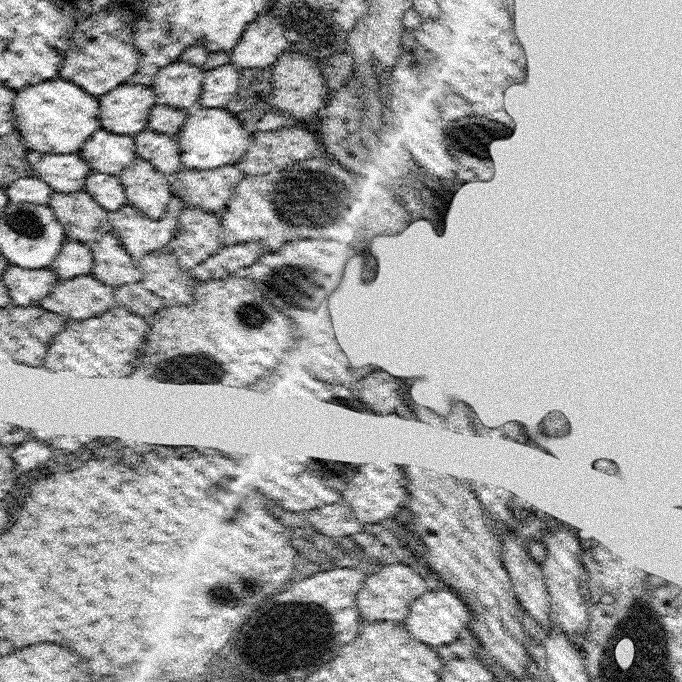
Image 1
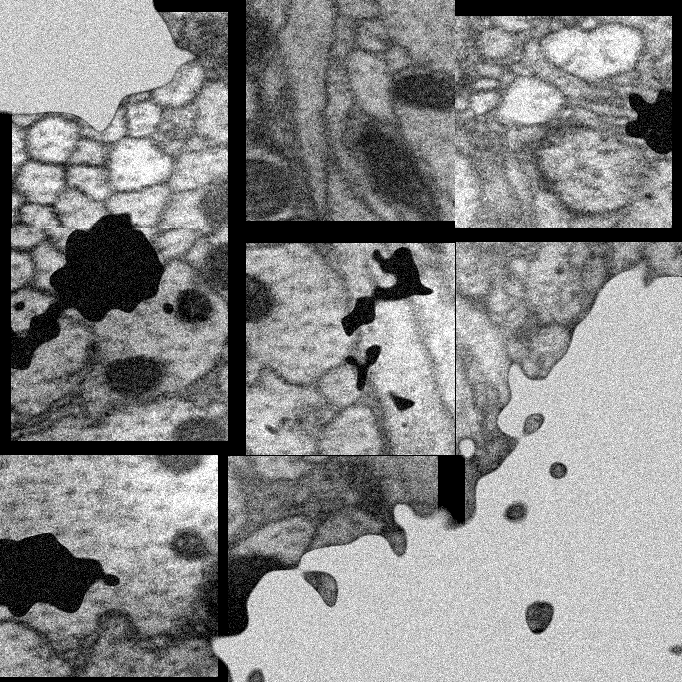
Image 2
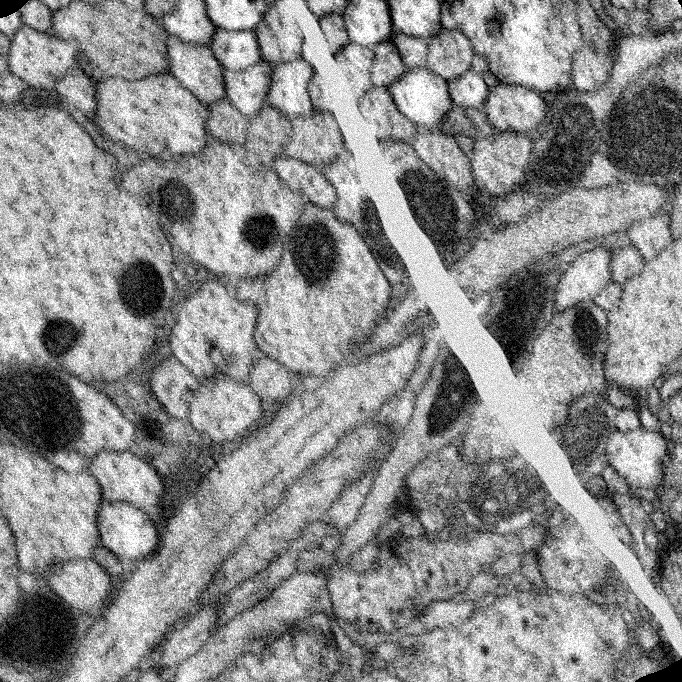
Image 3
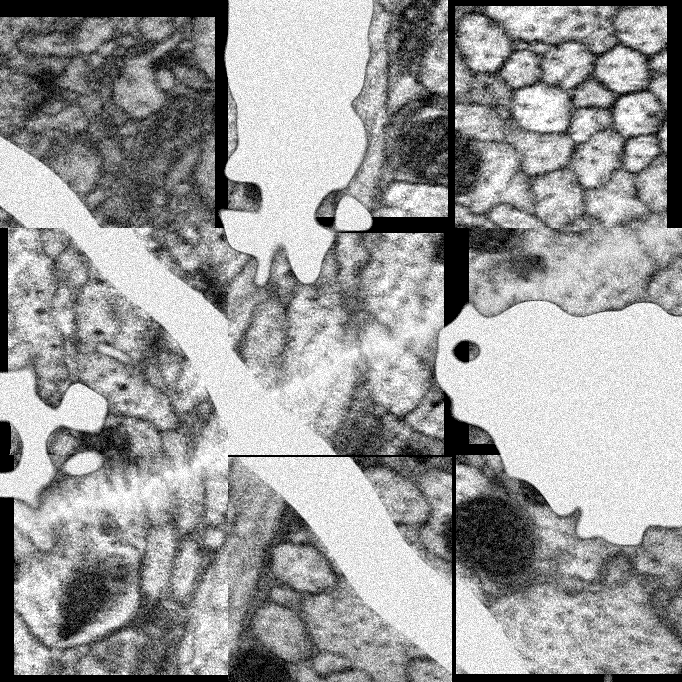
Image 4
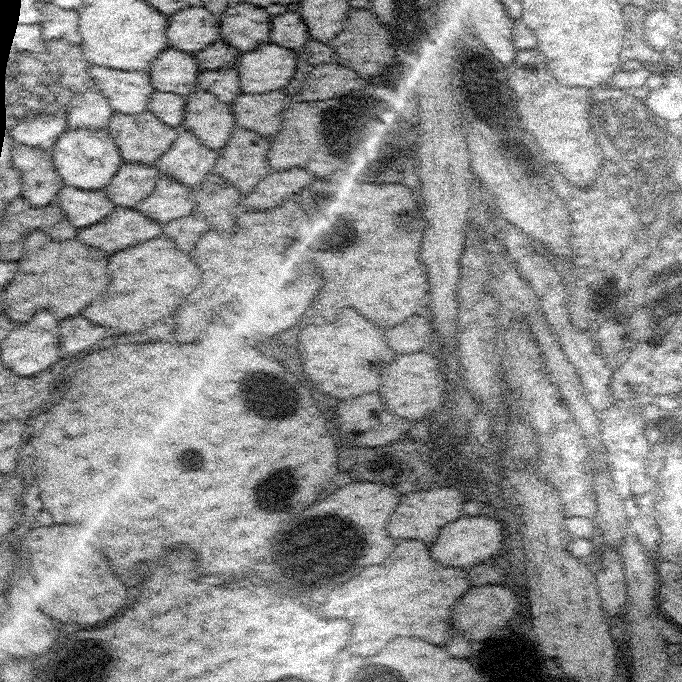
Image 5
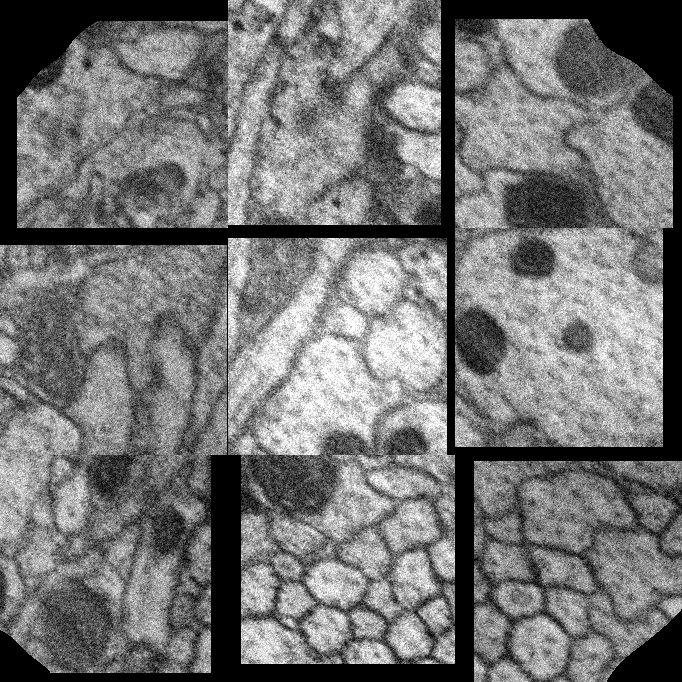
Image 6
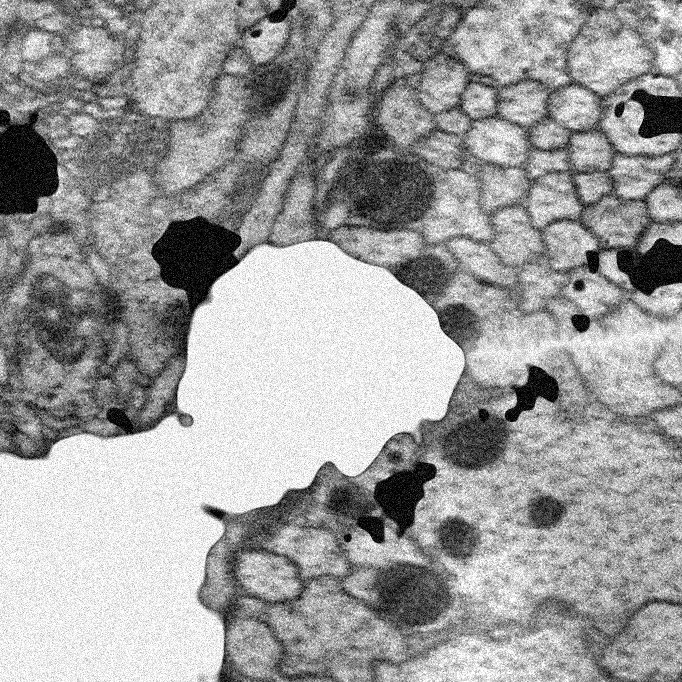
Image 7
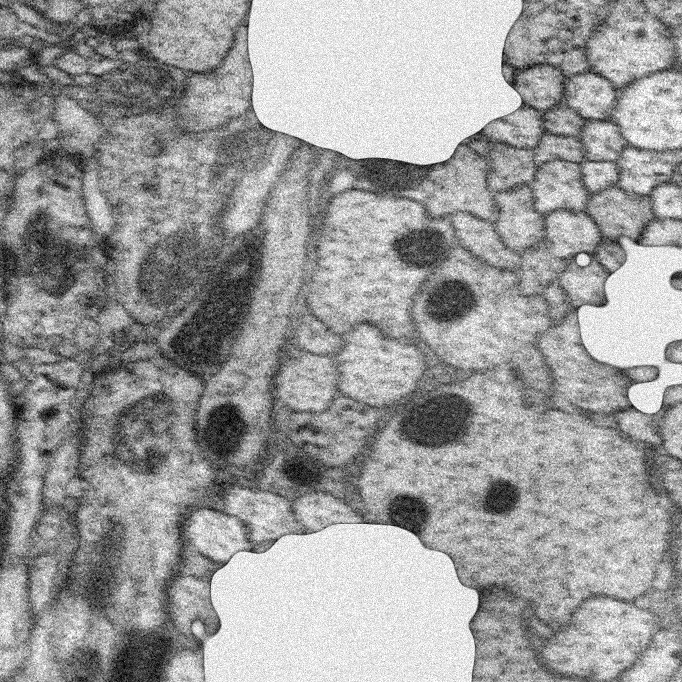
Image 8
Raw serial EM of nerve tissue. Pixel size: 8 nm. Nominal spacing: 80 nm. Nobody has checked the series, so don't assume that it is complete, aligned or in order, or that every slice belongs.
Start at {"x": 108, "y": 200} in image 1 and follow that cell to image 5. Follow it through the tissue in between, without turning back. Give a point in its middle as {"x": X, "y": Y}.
{"x": 168, "y": 108}

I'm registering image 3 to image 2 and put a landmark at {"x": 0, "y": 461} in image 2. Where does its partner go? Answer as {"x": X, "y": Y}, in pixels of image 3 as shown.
{"x": 66, "y": 130}

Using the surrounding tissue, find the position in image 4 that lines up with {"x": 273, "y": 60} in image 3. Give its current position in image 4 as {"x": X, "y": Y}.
{"x": 641, "y": 202}

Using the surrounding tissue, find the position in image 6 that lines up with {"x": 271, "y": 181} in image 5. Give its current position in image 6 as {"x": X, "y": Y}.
{"x": 397, "y": 490}

